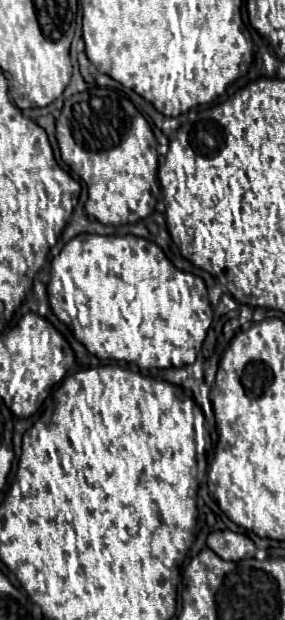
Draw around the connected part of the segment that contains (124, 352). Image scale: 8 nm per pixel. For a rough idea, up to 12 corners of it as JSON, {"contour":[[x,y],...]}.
{"contour":[[82,233],[51,262],[54,315],[96,357],[194,363],[200,277],[146,239]]}

